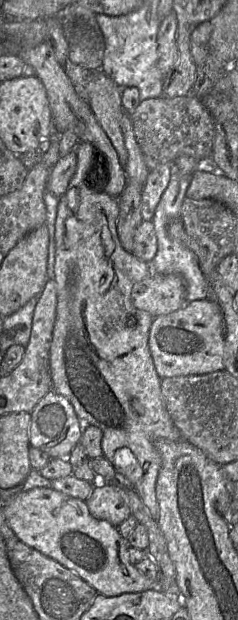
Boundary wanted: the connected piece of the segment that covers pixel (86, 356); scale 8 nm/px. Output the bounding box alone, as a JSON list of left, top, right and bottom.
[49,142,183,521]

